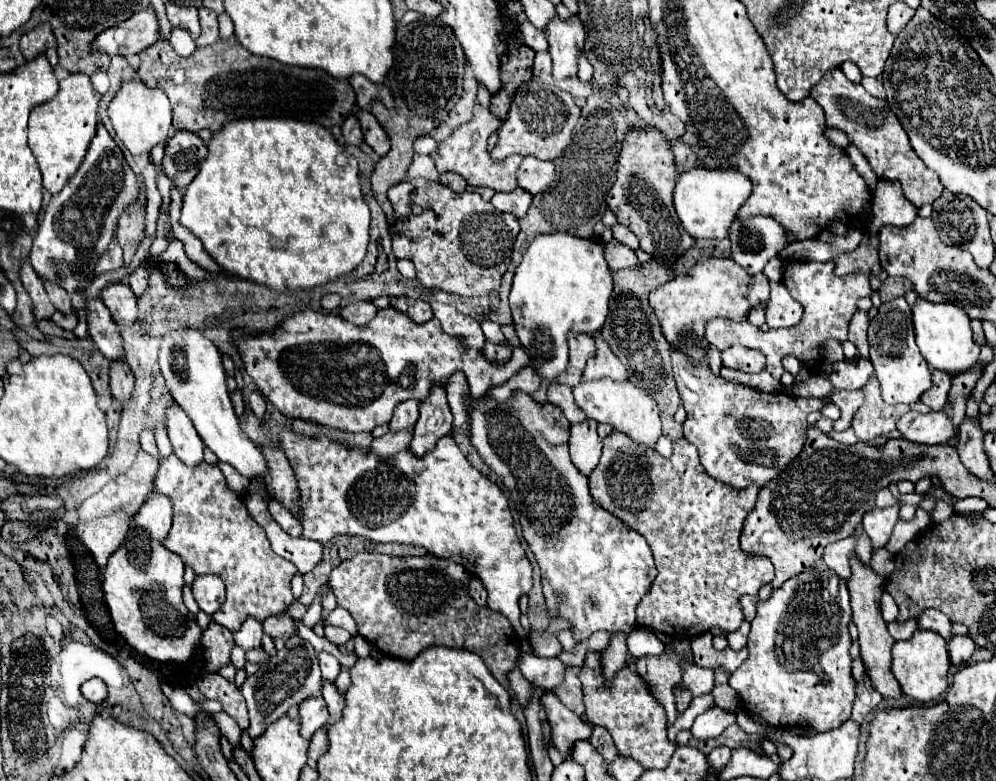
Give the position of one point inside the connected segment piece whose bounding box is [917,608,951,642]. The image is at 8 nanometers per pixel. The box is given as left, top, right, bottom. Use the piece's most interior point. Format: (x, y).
(931, 619)

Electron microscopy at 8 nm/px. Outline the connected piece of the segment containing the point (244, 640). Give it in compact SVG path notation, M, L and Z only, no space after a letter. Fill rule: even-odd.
M247 618L245 626L233 634L235 644L241 646L243 650L255 650L261 648L261 638L263 638L263 628L259 622L253 622L253 618Z

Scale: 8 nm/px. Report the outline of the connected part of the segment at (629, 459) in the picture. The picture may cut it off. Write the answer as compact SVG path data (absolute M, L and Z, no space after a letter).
M613 430L603 438L603 456L589 476L589 489L599 506L615 514L629 528L643 534L653 550L659 574L649 594L637 606L639 626L679 640L695 638L711 628L721 628L725 632L735 632L739 628L743 622L739 598L743 594L757 594L759 588L769 584L773 578L771 560L761 554L747 554L739 544L743 522L757 500L757 484L737 490L711 478L701 466L695 446L685 438L679 438L673 444L671 458L663 458L655 450L633 442L623 432Z

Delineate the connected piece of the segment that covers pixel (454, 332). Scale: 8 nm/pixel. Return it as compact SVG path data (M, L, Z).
M431 302L435 318L441 322L441 328L455 338L461 338L469 348L475 348L477 352L483 352L485 346L485 334L481 330L481 322L477 318L465 316L457 312L453 306L443 302Z

